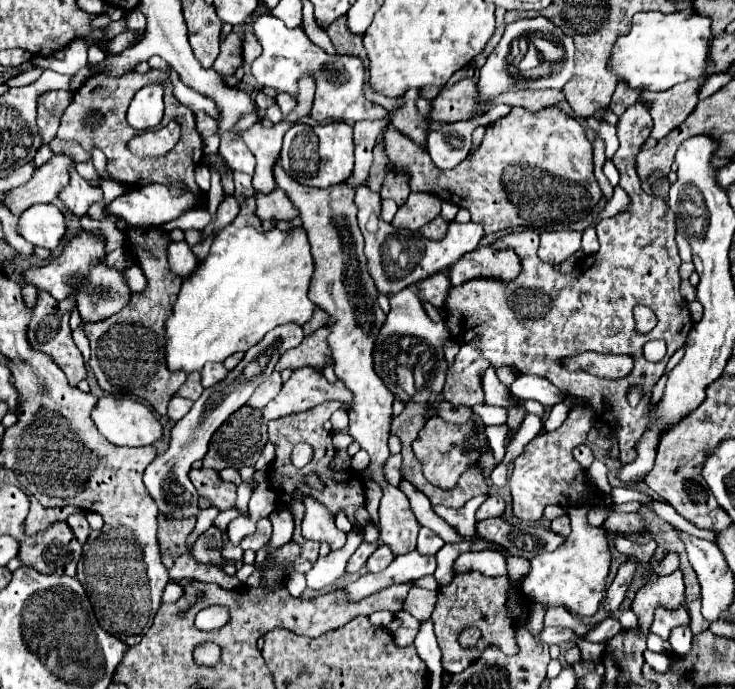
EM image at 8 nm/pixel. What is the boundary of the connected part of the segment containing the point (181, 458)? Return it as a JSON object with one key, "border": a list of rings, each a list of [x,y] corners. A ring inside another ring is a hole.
{"border":[[[294,322],[270,330],[258,344],[254,344],[244,354],[240,364],[234,370],[230,370],[228,376],[222,382],[206,388],[202,392],[202,396],[194,402],[192,410],[182,420],[178,420],[178,424],[172,426],[168,450],[164,454],[158,454],[148,464],[148,468],[144,472],[144,484],[146,484],[148,492],[154,496],[154,500],[156,500],[156,504],[158,504],[162,514],[166,514],[168,518],[188,518],[188,516],[196,514],[198,516],[198,524],[196,524],[196,534],[198,536],[212,526],[212,520],[219,514],[218,508],[212,506],[208,510],[198,510],[198,506],[196,506],[198,494],[196,494],[196,488],[192,486],[192,482],[188,478],[190,466],[192,466],[194,460],[204,458],[204,454],[208,452],[208,442],[210,442],[212,434],[220,428],[220,424],[232,412],[236,412],[240,406],[244,406],[248,402],[248,398],[252,396],[252,392],[256,390],[256,386],[262,384],[274,372],[274,366],[276,366],[280,354],[284,354],[288,348],[298,346],[302,342],[302,338],[304,338],[302,328],[298,324],[294,324]],[[262,354],[264,354],[264,364],[260,362]]]}

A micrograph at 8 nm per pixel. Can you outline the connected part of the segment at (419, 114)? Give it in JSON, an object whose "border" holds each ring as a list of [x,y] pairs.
{"border":[[[408,90],[402,94],[404,106],[392,114],[392,126],[406,134],[414,144],[426,146],[426,134],[430,132],[430,110],[432,102],[418,96],[418,90]]]}

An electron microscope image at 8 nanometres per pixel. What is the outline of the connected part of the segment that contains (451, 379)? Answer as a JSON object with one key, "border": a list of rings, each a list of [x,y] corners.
{"border":[[[464,344],[456,354],[454,362],[446,370],[446,384],[442,396],[454,406],[478,406],[484,404],[482,374],[490,364],[474,350],[474,346]]]}

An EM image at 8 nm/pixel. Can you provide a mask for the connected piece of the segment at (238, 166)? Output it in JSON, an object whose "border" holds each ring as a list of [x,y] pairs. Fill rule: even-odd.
{"border":[[[242,114],[242,120],[238,120],[230,130],[226,130],[222,134],[222,142],[220,142],[220,154],[226,160],[226,164],[232,170],[238,172],[246,172],[246,174],[254,174],[254,166],[256,166],[256,158],[254,154],[250,154],[248,146],[244,144],[244,140],[240,138],[240,130],[250,128],[254,122],[258,120],[258,116],[254,114]]]}

